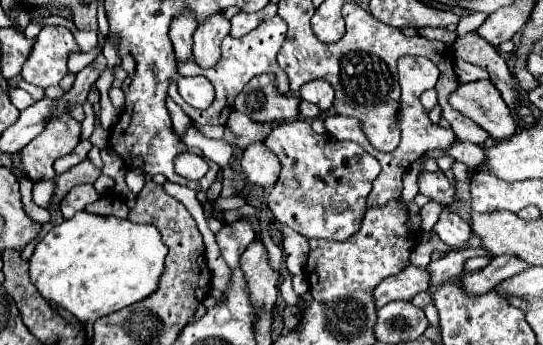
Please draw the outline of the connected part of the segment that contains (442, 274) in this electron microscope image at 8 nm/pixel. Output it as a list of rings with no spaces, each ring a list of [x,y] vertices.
[[[478,247],[478,249],[460,249],[460,251],[448,251],[442,259],[432,261],[426,269],[430,273],[430,283],[434,287],[444,285],[450,279],[458,279],[464,273],[464,263],[470,257],[476,255],[484,255],[484,257],[492,257],[492,253],[488,253],[488,249]]]

